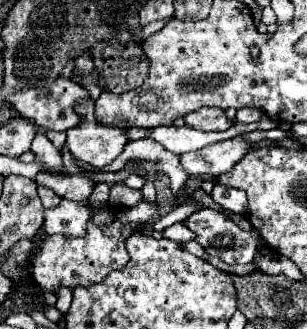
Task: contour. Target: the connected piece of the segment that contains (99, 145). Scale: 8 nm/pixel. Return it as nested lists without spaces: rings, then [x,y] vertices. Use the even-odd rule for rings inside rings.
[[[93,70],[93,72],[87,74],[87,76],[71,74],[71,80],[77,82],[79,86],[83,86],[83,88],[89,92],[89,96],[87,96],[85,100],[81,100],[79,104],[75,104],[75,112],[79,114],[81,124],[75,126],[75,128],[71,128],[71,130],[67,130],[67,142],[65,142],[65,144],[67,144],[67,148],[71,150],[73,158],[83,160],[83,162],[87,162],[87,164],[91,164],[91,166],[95,166],[95,168],[103,168],[103,166],[111,164],[111,162],[123,152],[125,144],[129,142],[127,128],[121,128],[121,126],[103,126],[103,124],[97,122],[95,112],[93,112],[93,106],[95,106],[95,100],[99,98],[99,94],[105,92],[105,88],[99,86],[99,72],[97,72],[97,70]]]

